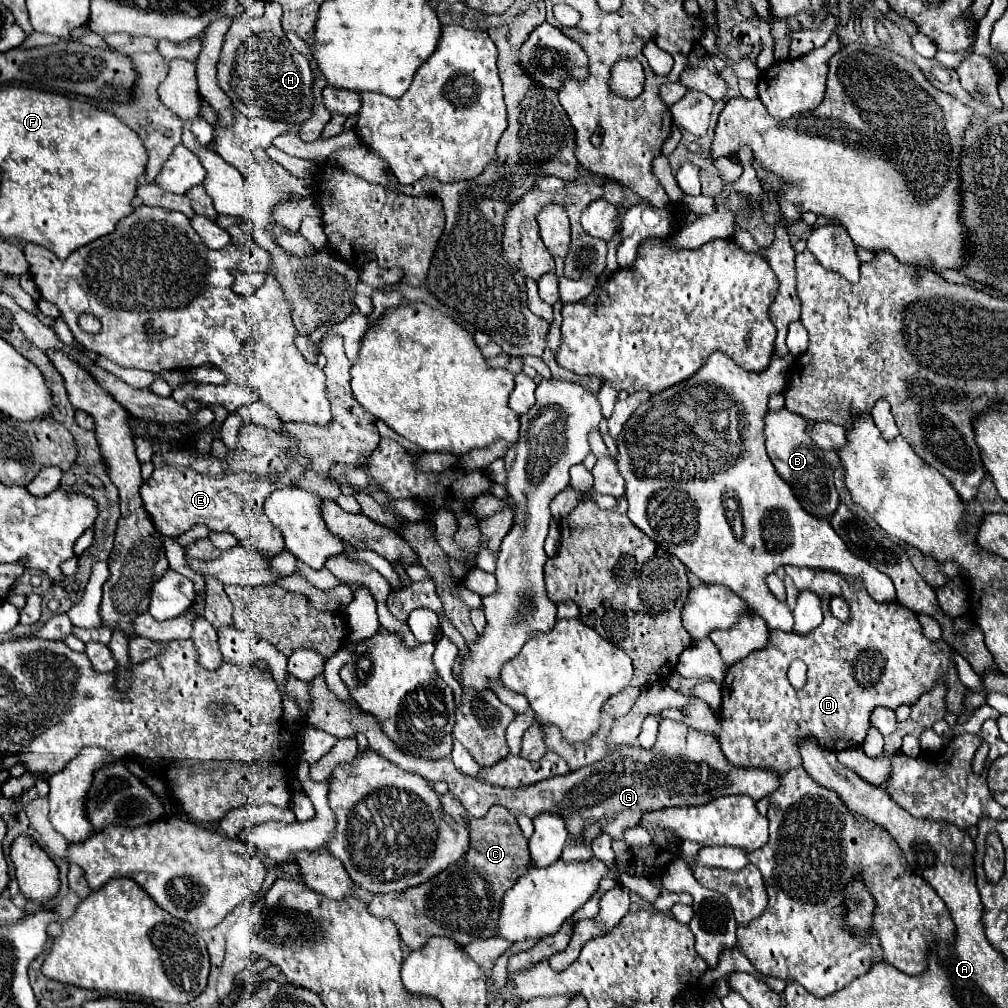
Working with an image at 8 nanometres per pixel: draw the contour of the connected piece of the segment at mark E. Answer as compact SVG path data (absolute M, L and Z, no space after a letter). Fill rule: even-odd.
M243 423L239 429L239 447L235 451L227 451L225 459L213 457L213 453L199 453L191 443L187 441L155 441L155 453L153 453L153 465L155 473L149 481L141 485L141 499L143 507L155 521L155 527L167 535L167 537L179 537L185 531L189 531L195 525L207 525L215 533L231 533L239 539L241 545L247 545L259 553L277 555L285 549L285 541L281 531L267 519L263 511L263 503L267 495L271 495L275 489L293 487L295 481L299 481L309 471L309 457L295 451L295 437L287 437L287 433L281 429L267 429L255 423Z

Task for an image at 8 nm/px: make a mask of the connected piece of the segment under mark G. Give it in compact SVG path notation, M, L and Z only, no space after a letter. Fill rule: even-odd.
M319 675L311 681L311 699L313 707L305 715L307 725L323 729L335 737L351 737L353 733L363 733L369 741L369 749L383 759L405 771L425 777L429 783L447 781L449 791L459 797L469 815L483 817L491 805L503 805L513 815L527 815L531 819L541 813L553 813L565 821L567 833L573 841L581 841L589 823L599 823L599 827L613 839L623 839L623 829L639 825L639 817L645 811L671 805L707 803L719 795L749 795L751 799L759 801L779 787L779 775L775 775L773 769L735 767L725 759L717 737L701 733L673 719L661 721L657 743L651 749L617 747L603 761L587 765L579 771L571 771L563 777L551 777L517 789L497 787L457 771L451 757L433 761L405 753L385 735L377 717L363 711L355 703L341 701L333 691L329 691L325 675Z

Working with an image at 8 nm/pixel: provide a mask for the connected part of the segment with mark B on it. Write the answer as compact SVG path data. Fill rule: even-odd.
M785 407L779 411L769 411L765 417L767 453L769 453L771 463L775 465L775 471L779 473L779 477L791 485L801 507L817 519L829 519L839 505L837 489L833 485L833 469L825 467L823 451L815 445L815 441L811 441L807 427L809 427L809 423L805 417L793 413Z

